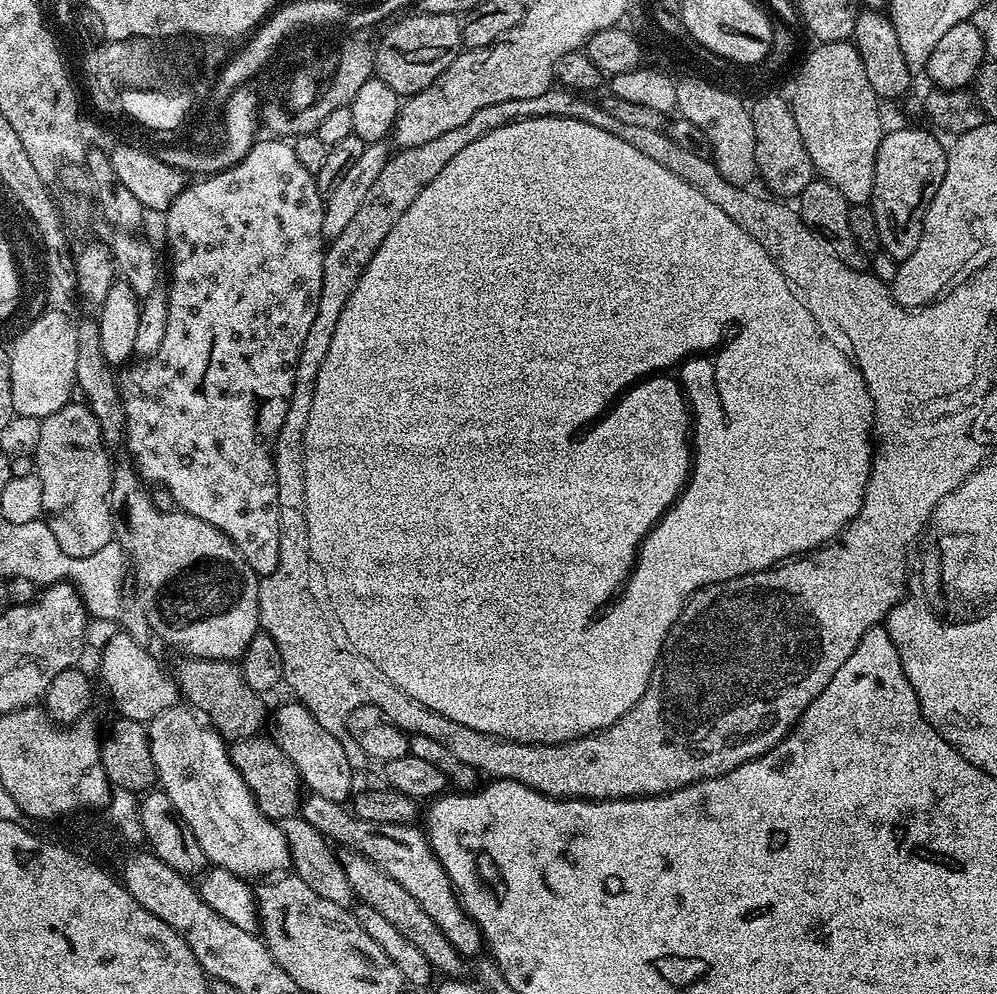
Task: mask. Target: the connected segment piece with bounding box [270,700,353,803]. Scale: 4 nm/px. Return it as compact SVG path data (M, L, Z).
M297 700L282 705L273 711L270 734L284 754L299 770L303 785L313 794L331 801L345 803L352 794L352 780L345 770L350 766L348 754L339 741L337 733L326 730L324 726Z

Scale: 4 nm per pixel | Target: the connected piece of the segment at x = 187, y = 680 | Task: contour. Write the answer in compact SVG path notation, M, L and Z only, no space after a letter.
M185 657L174 670L179 693L193 709L204 715L209 723L224 737L225 741L241 740L257 735L265 727L270 716L270 708L264 705L265 697L252 689L241 672L241 667L233 661L198 659Z

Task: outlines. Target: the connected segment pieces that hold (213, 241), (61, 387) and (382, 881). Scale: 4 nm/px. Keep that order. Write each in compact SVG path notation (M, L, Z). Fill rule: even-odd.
M275 138L276 140L257 139L252 145L250 151L242 158L233 168L226 169L216 175L209 175L207 178L200 178L197 184L189 183L178 194L178 198L174 198L174 202L170 202L168 208L163 213L164 228L168 231L168 248L172 251L172 285L167 285L168 294L168 317L166 318L166 332L162 339L162 344L158 347L153 356L147 357L137 368L128 366L123 369L124 372L118 376L118 395L121 405L124 409L124 435L123 443L128 443L128 452L132 455L131 463L134 465L141 481L152 484L161 484L166 491L172 495L172 500L177 509L182 512L188 512L194 518L202 518L202 522L210 522L210 526L214 526L222 534L226 534L226 538L230 538L230 542L234 542L234 546L242 554L244 561L250 566L250 570L254 570L257 576L263 578L274 574L274 570L278 566L278 554L280 553L280 531L278 530L278 482L274 474L274 458L272 451L274 450L274 442L278 438L278 430L282 430L282 422L286 422L286 410L288 403L292 397L294 390L294 374L298 366L298 354L302 354L302 342L306 342L306 334L310 331L310 325L314 322L314 314L318 314L318 298L322 294L322 266L324 265L324 249L326 241L322 234L322 214L324 213L325 197L318 190L316 185L316 177L310 174L310 170L306 170L306 166L302 166L302 162L298 162L297 156L294 155L291 143L284 138Z
M49 307L23 329L16 344L14 360L10 361L12 411L17 417L43 418L54 414L72 399L76 388L78 338L76 324L64 312Z
M341 851L339 860L344 867L346 878L349 879L350 888L357 897L360 895L359 899L363 903L374 906L374 910L378 910L378 914L383 914L390 926L395 926L408 941L414 942L414 946L418 946L418 950L426 954L437 973L446 972L442 974L450 978L457 975L456 960L461 959L460 952L452 945L450 938L446 938L446 934L438 930L434 918L430 918L430 914L426 914L426 910L422 910L422 906L414 902L414 897L407 890L402 890L402 886L398 886L398 882L394 882L390 874L378 870L378 866L374 866L374 862L370 862L370 858L366 858L361 852Z

